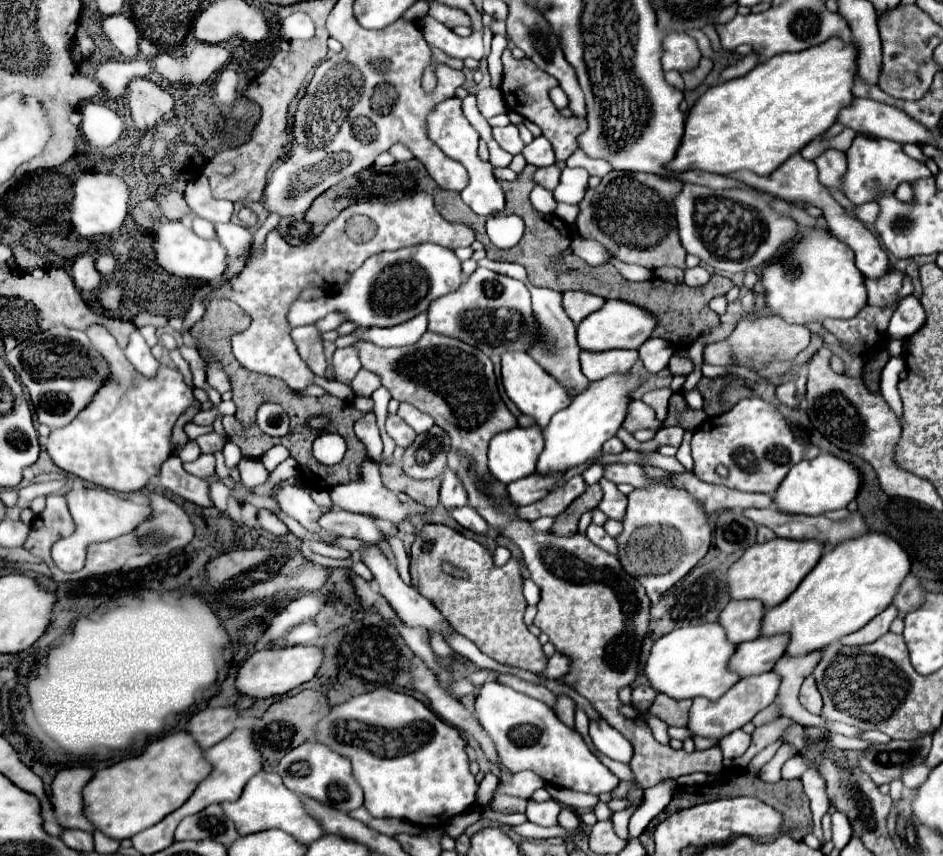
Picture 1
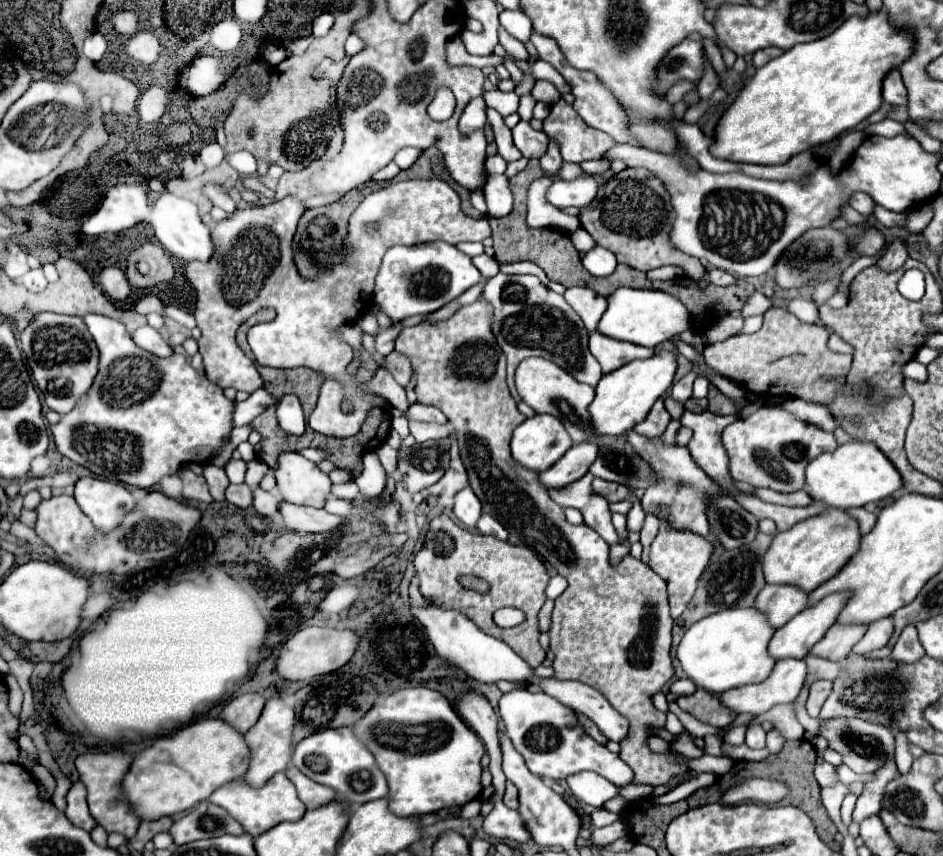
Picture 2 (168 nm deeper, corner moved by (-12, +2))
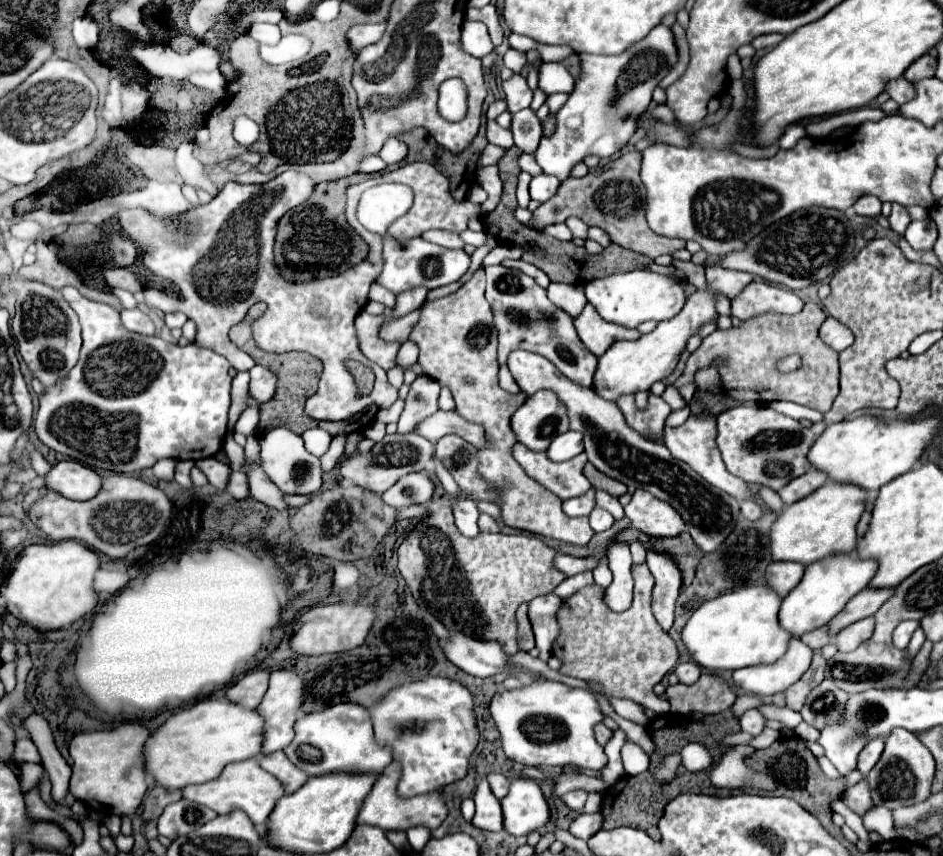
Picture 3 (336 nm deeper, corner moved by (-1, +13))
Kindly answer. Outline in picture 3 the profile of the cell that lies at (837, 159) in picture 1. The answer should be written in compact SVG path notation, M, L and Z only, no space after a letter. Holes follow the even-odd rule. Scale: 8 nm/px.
M864 195L862 199L858 199L854 203L854 211L858 215L864 215L864 217L878 217L880 215L880 209L882 209L880 199L876 199L872 195Z

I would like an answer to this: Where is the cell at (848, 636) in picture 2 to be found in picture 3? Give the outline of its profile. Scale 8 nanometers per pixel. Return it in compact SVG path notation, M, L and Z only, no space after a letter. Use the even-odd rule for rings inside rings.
M864 589L860 591L856 597L850 599L850 603L846 603L846 607L828 623L830 625L830 633L836 635L840 629L844 629L846 625L860 621L864 617L874 615L890 597L894 595L894 589Z

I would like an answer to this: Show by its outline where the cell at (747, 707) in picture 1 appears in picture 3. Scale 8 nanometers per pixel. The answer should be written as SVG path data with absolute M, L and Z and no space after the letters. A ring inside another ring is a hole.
M792 639L784 657L774 663L754 665L734 671L734 683L758 697L774 695L794 685L812 663L812 649L800 639Z

